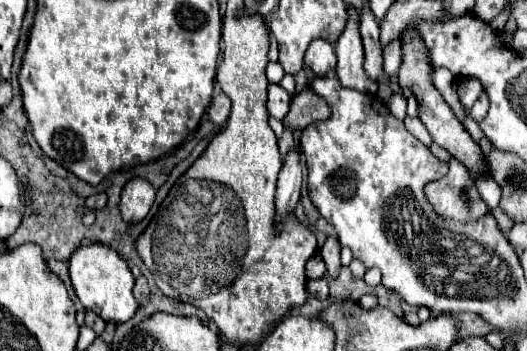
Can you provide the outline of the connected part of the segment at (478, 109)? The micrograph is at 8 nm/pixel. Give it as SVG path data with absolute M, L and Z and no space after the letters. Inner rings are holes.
M481 93L481 97L473 103L473 107L467 111L469 113L469 117L473 119L473 121L483 121L483 117L487 115L487 109L489 109L489 101L487 101L487 97L485 97L485 93Z

